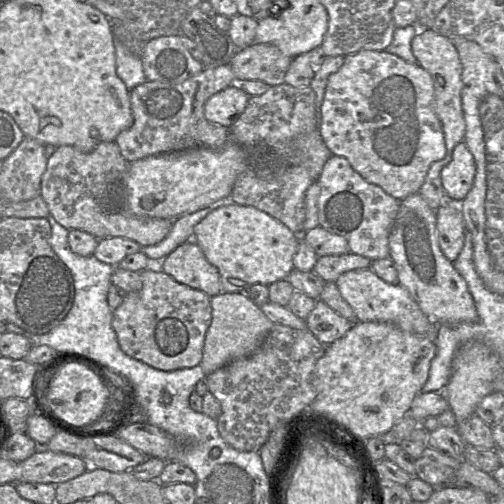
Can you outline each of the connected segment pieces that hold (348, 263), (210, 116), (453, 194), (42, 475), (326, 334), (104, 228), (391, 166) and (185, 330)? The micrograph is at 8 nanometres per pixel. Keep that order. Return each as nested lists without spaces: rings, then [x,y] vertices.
[[[349,252],[343,255],[318,257],[313,272],[326,282],[336,282],[339,276],[351,270],[370,269],[371,260]]]
[[[232,84],[206,101],[204,114],[208,121],[229,129],[245,110],[250,98],[240,85]]]
[[[464,142],[458,143],[451,161],[441,170],[441,182],[446,201],[461,202],[470,191],[476,173],[473,155]]]
[[[39,447],[32,456],[20,463],[19,482],[59,484],[81,475],[88,468],[89,464],[84,458]]]
[[[316,300],[314,309],[305,321],[307,329],[325,345],[329,345],[344,336],[353,324],[322,300]]]
[[[115,141],[101,142],[90,152],[82,152],[69,145],[56,147],[52,156],[47,159],[47,166],[41,178],[41,196],[47,204],[50,214],[68,230],[82,230],[97,239],[123,237],[137,242],[141,247],[155,245],[168,235],[173,220],[135,216],[129,213],[125,206],[123,188],[128,166],[129,162],[121,155]]]
[[[362,50],[344,56],[344,62],[336,73],[329,76],[325,88],[324,99],[320,108],[319,131],[323,141],[333,155],[344,157],[352,168],[367,182],[382,188],[388,195],[398,201],[418,193],[424,183],[431,164],[444,158],[446,153],[444,135],[441,122],[434,111],[434,87],[431,75],[419,64],[410,64],[402,58],[385,50]]]
[[[144,269],[140,271],[140,277],[141,290],[127,292],[121,305],[113,310],[112,327],[121,350],[129,357],[162,371],[200,365],[205,335],[212,322],[211,297],[202,291],[178,283],[164,272]]]

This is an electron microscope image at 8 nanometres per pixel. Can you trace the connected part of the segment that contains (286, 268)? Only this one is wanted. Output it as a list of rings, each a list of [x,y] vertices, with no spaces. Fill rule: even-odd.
[[[237,203],[221,206],[211,211],[195,227],[193,241],[201,248],[206,259],[215,266],[221,279],[221,292],[242,292],[254,284],[270,285],[287,279],[294,269],[293,257],[297,252],[301,234],[295,234],[287,226],[253,206]]]

